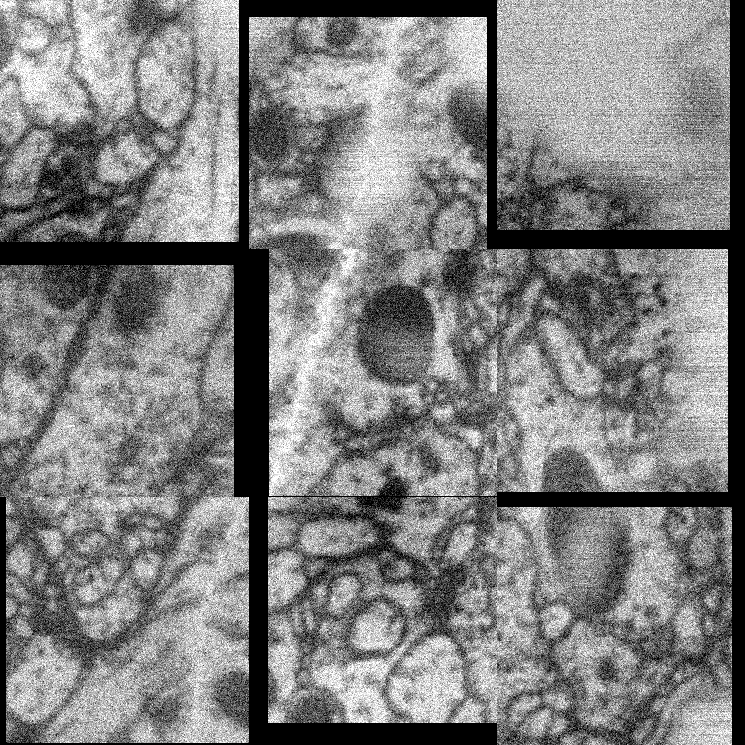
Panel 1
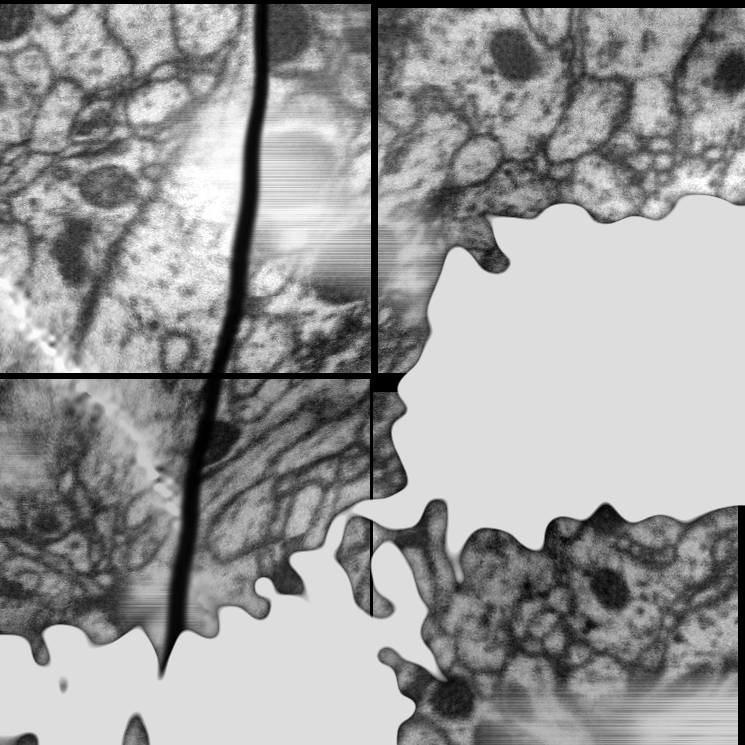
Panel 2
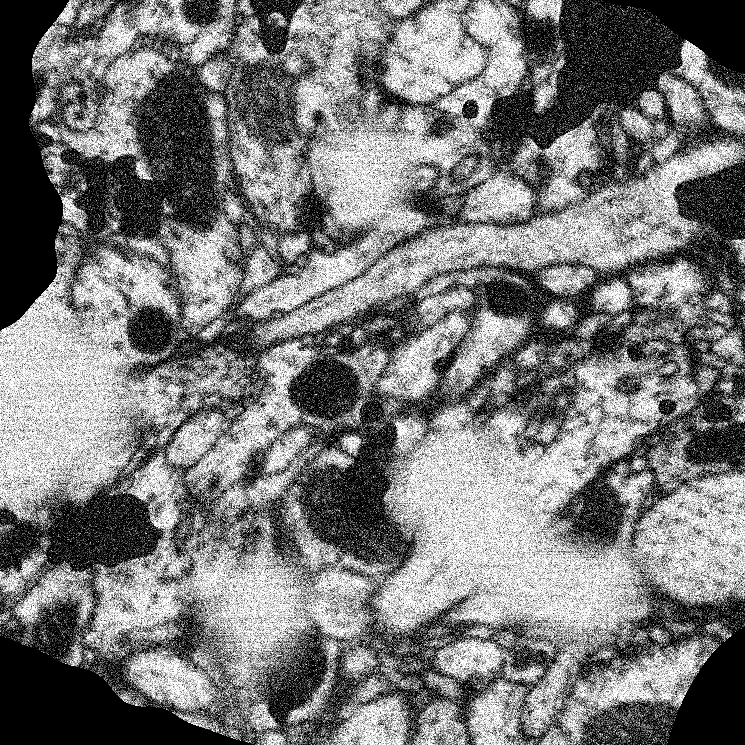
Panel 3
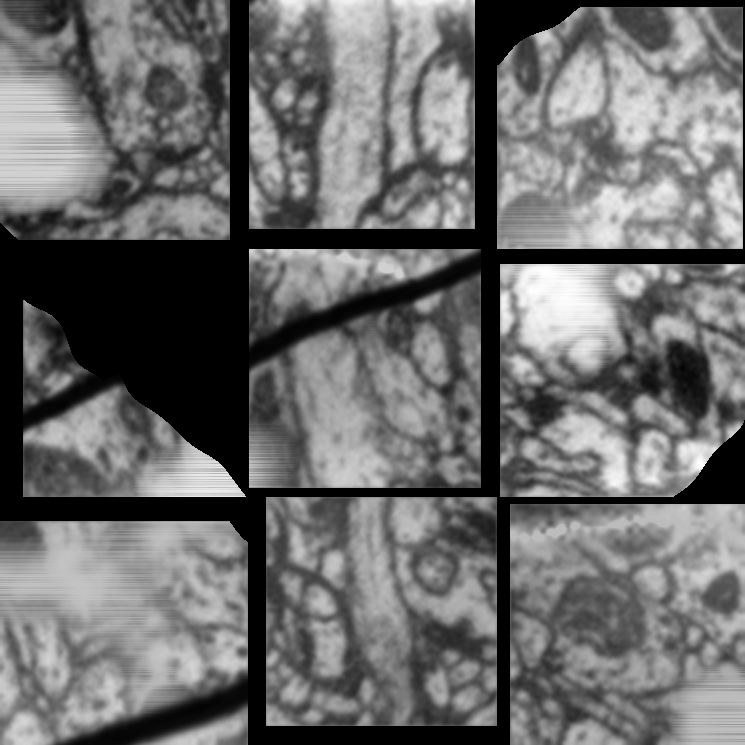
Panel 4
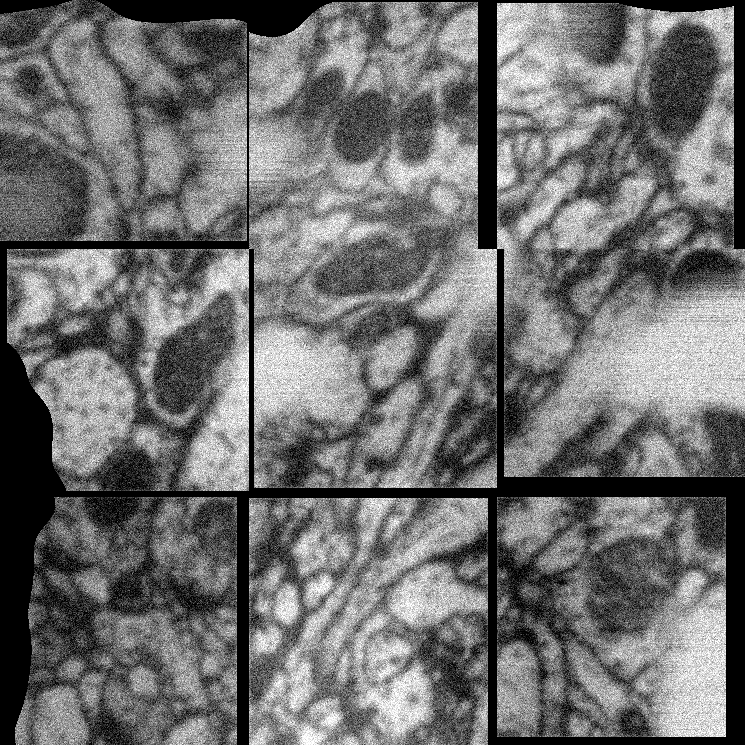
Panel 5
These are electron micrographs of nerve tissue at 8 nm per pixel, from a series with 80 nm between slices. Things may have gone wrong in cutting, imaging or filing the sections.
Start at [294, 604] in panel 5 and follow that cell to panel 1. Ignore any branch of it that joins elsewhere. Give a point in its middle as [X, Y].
[145, 567]

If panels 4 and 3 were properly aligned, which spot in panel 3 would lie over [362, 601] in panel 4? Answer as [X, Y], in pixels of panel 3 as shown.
[600, 249]

